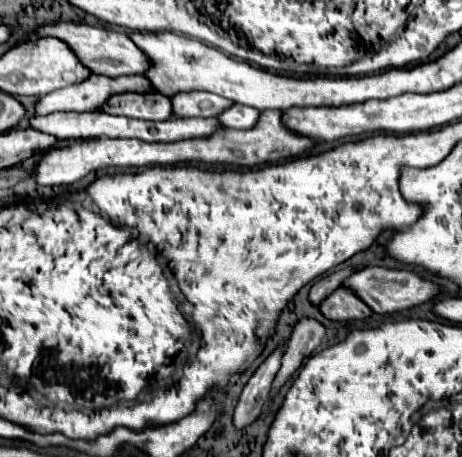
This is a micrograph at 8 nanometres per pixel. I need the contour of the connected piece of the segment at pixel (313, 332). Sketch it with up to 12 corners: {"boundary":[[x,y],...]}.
{"boundary":[[322,322],[294,324],[276,390],[300,368],[326,336]]}

